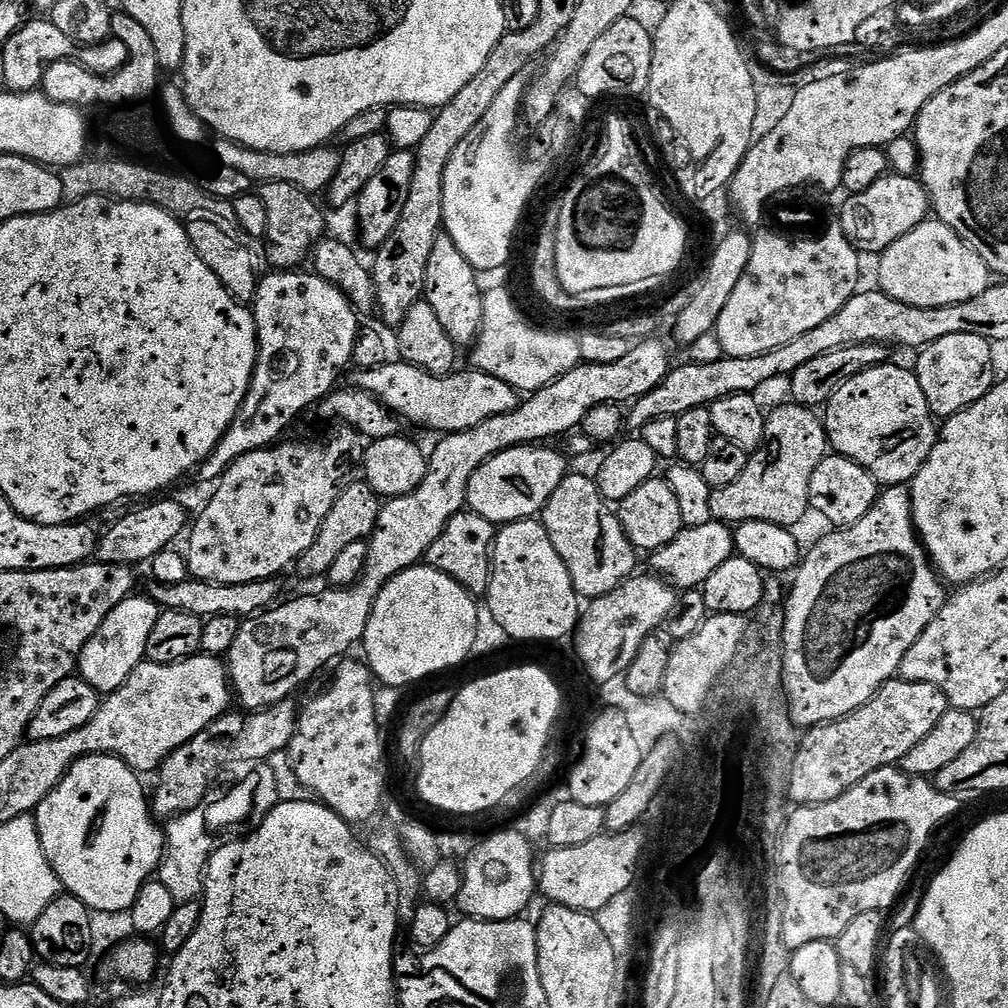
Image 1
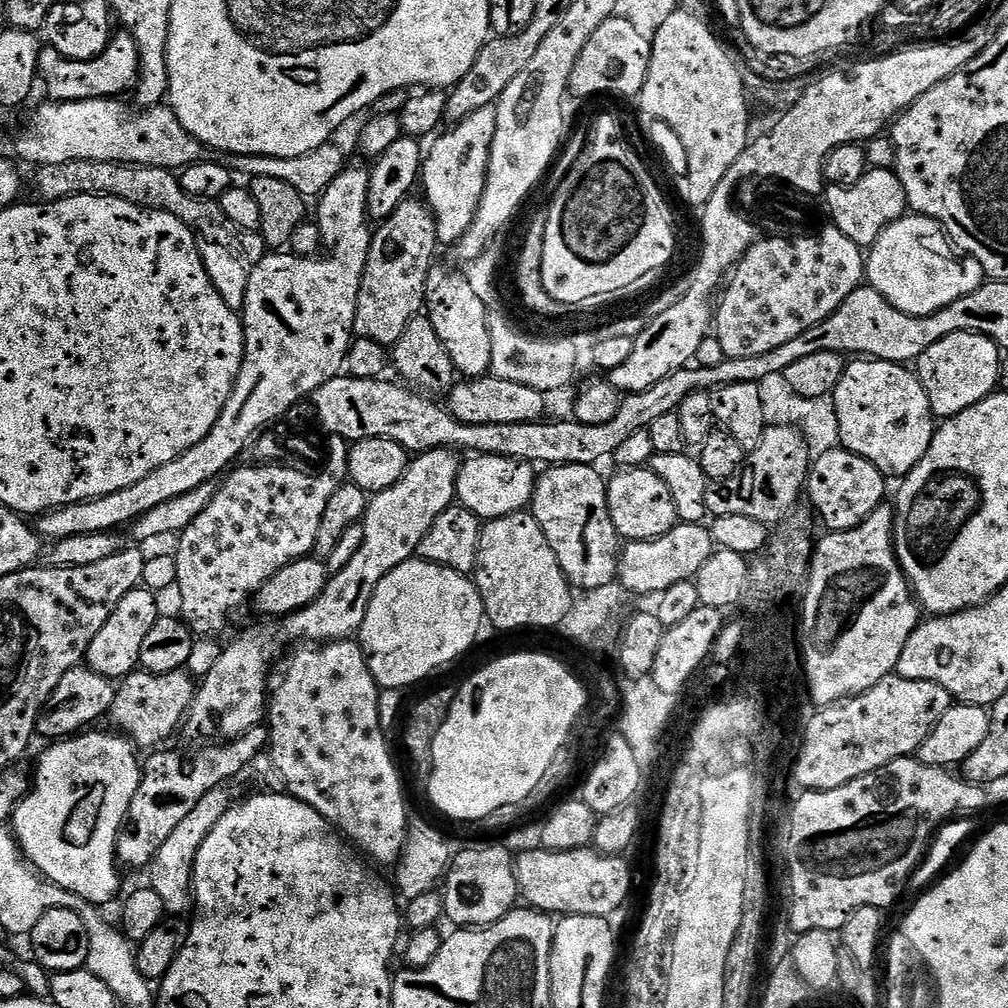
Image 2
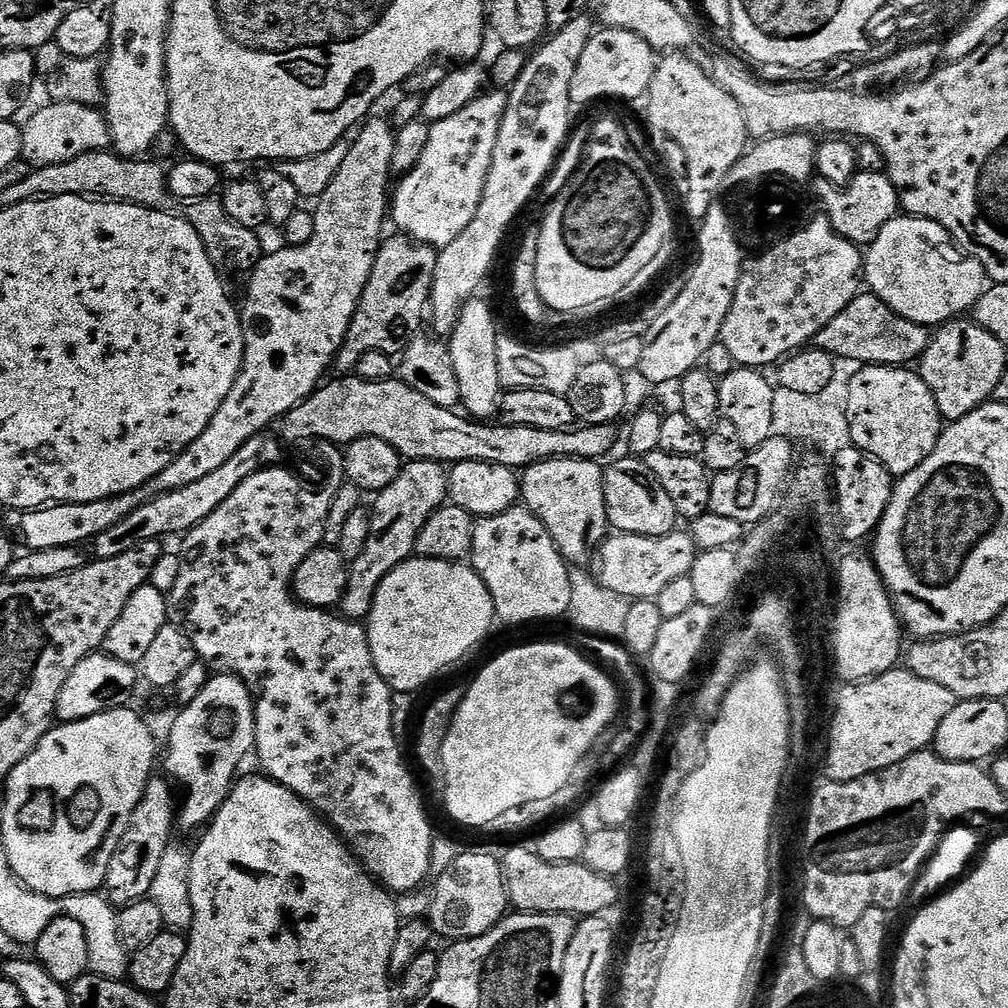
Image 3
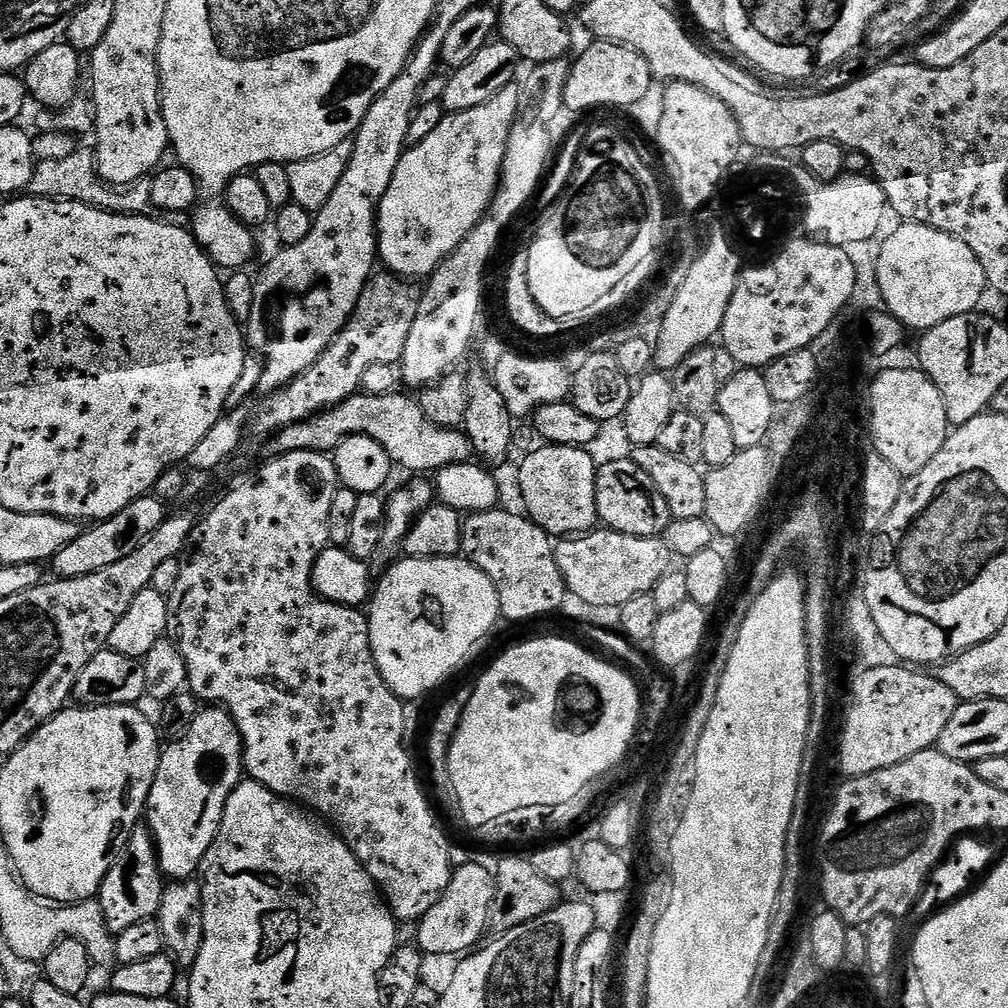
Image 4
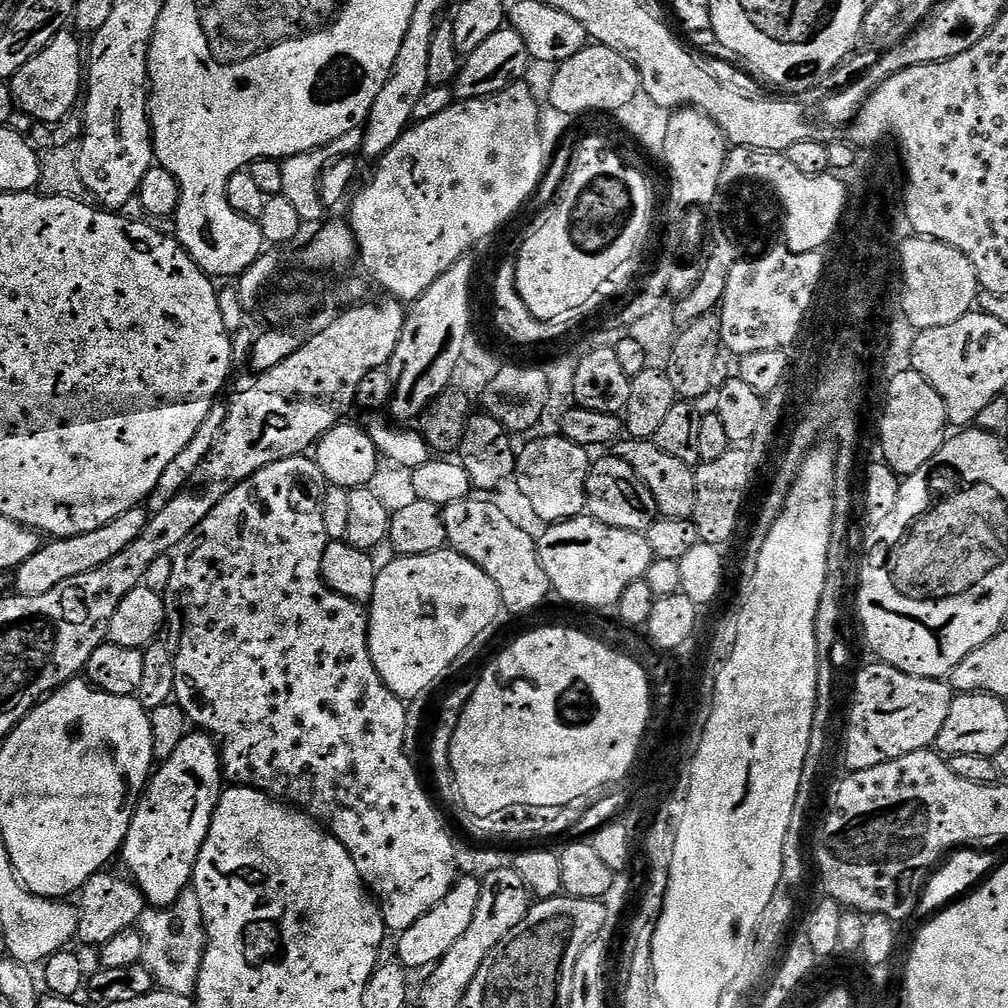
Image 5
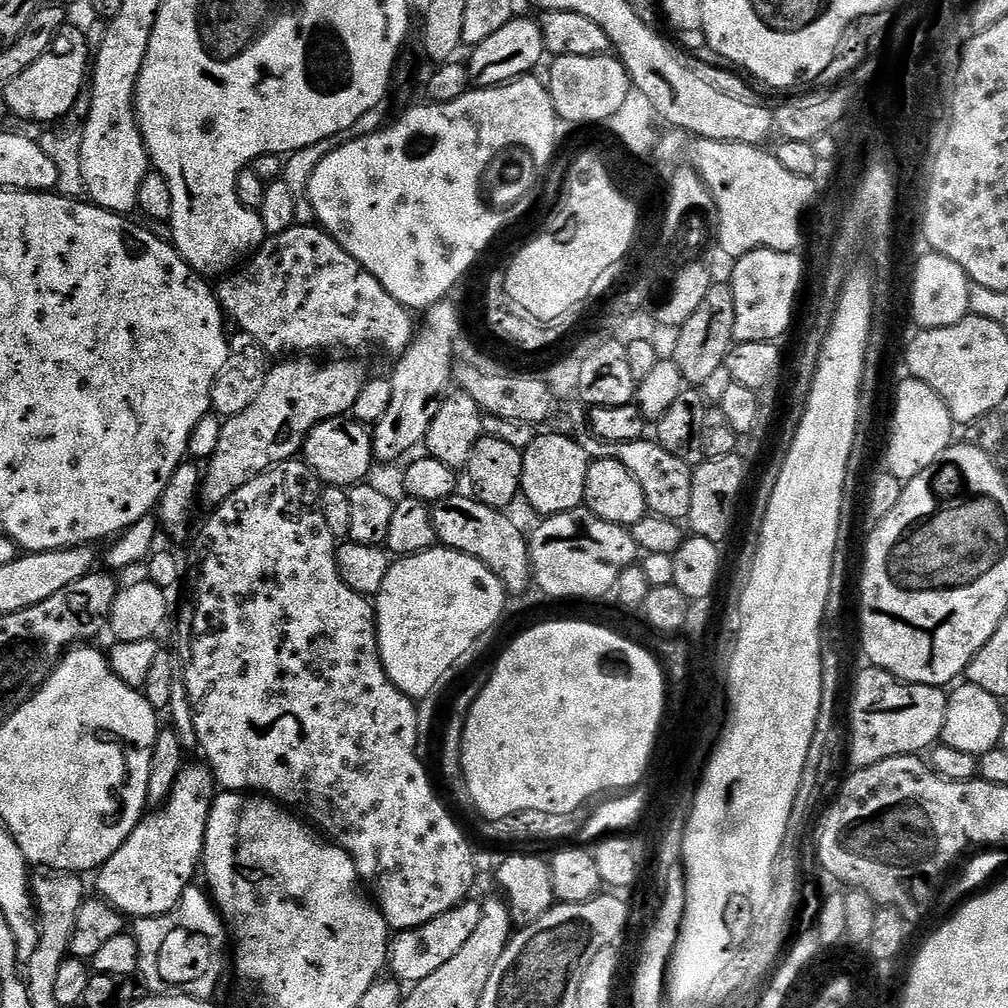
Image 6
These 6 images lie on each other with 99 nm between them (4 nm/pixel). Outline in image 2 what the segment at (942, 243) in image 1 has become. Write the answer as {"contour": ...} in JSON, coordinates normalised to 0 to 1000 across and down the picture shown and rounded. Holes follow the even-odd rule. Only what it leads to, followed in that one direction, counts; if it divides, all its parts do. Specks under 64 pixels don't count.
{"contour":[[[899,212],[896,217],[882,222],[864,243],[859,254],[859,278],[875,296],[904,313],[926,313],[931,308],[950,300],[950,296],[966,292],[978,281],[971,260],[953,257],[930,218],[908,212]]]}

